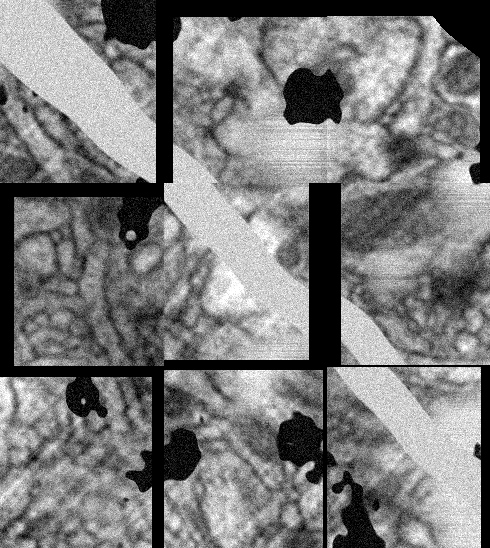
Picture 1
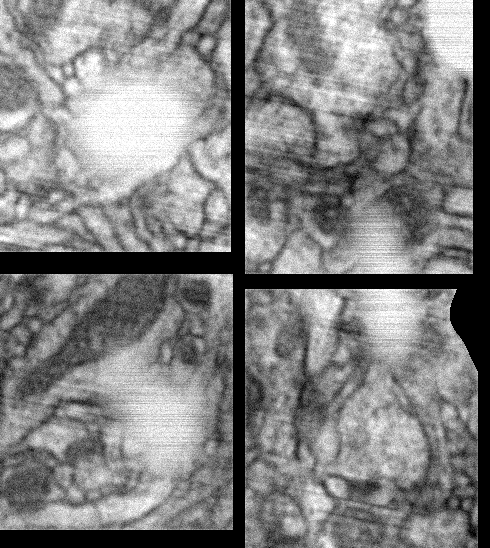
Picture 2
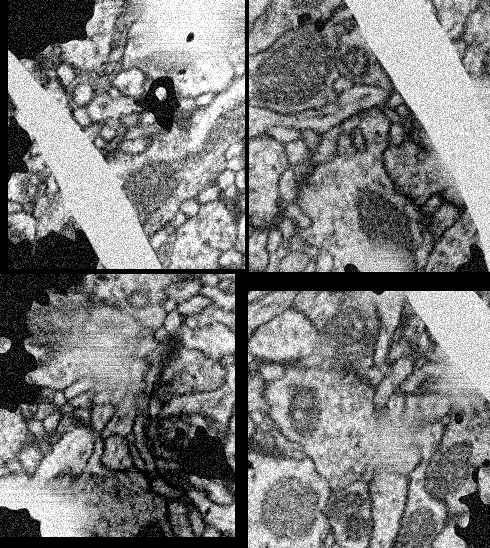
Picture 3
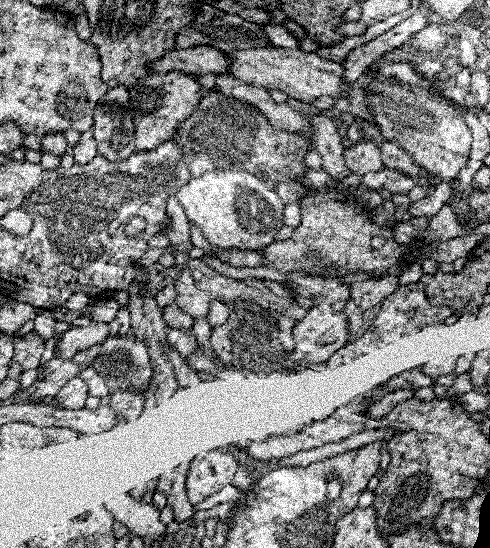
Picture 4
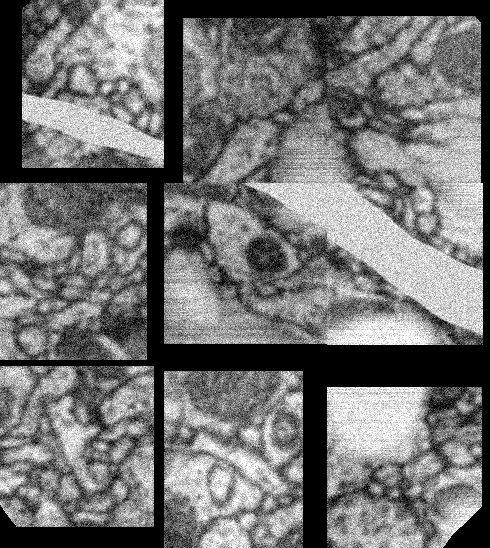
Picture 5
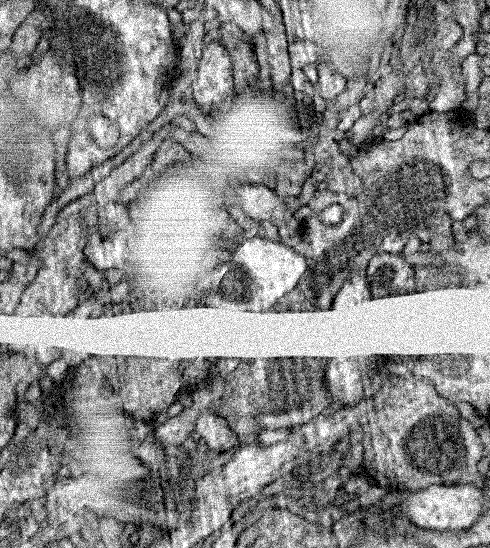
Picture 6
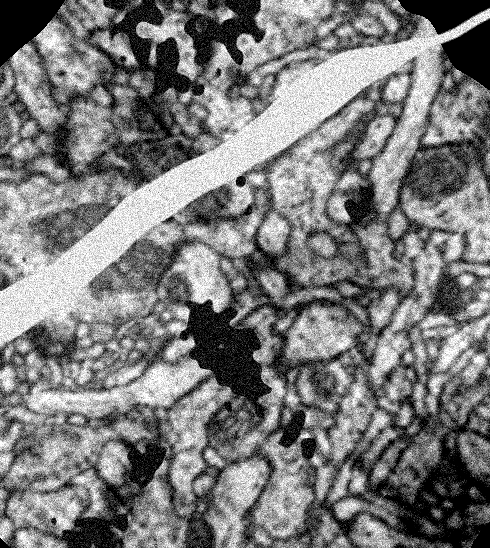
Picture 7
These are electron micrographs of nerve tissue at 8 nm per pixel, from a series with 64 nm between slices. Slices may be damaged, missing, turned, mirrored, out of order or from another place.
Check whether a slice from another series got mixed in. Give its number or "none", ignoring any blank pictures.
none

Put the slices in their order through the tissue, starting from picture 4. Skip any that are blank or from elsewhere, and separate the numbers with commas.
4, 6, 5, 3, 2, 1, 7

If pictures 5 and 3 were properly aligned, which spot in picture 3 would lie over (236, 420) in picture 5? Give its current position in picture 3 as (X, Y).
(318, 87)

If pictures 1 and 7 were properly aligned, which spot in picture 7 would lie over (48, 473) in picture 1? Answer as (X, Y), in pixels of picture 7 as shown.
(449, 444)

